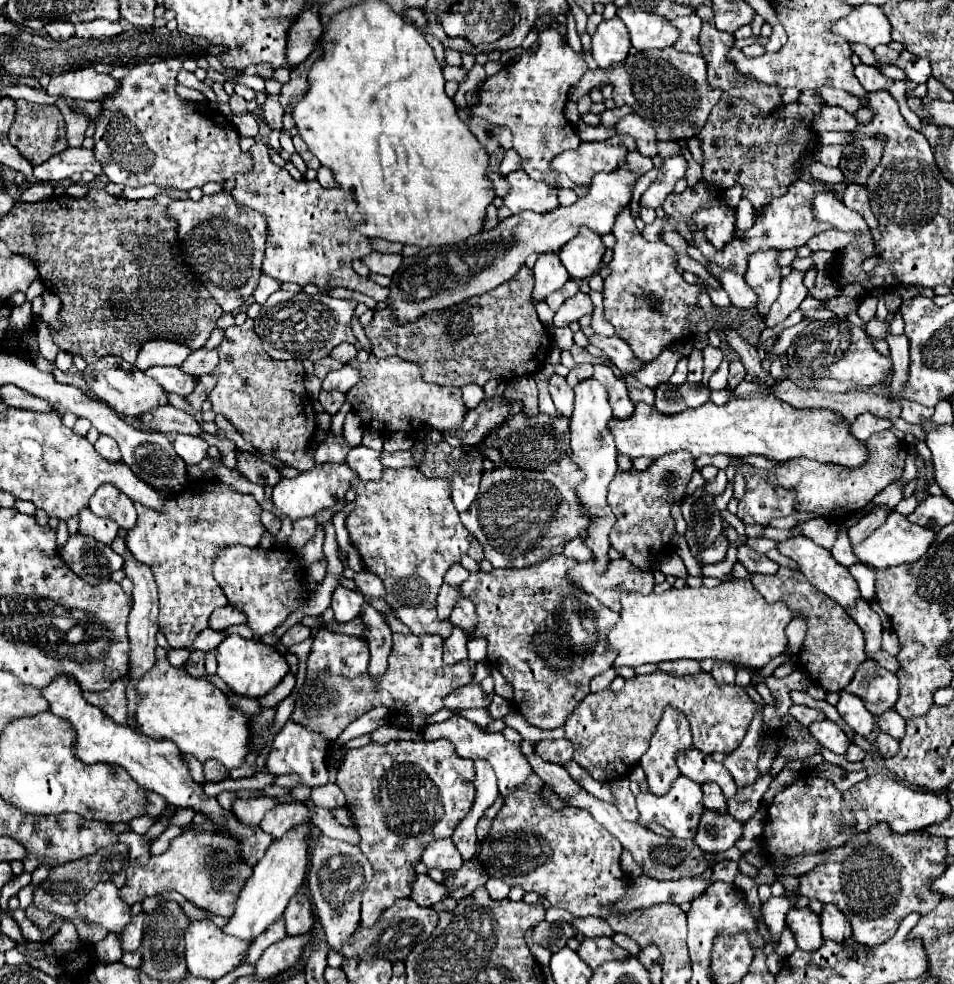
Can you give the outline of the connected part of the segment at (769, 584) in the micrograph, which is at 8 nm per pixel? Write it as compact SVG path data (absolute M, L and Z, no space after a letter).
M781 566L777 574L753 574L751 576L753 588L761 592L767 602L783 602L791 608L793 616L803 616L807 622L807 636L799 652L799 666L811 676L815 684L819 684L827 692L841 692L855 674L855 668L867 658L865 656L865 642L861 628L847 616L847 612L833 602L829 596L823 596L805 576L801 570L793 570Z

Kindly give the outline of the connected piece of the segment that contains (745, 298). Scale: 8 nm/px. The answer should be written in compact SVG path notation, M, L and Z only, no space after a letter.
M707 262L707 270L721 282L721 286L729 294L733 306L741 306L741 308L755 306L755 302L757 302L755 292L747 286L743 276L739 276L737 272L727 272L727 268L719 268L719 264L711 264L711 262Z

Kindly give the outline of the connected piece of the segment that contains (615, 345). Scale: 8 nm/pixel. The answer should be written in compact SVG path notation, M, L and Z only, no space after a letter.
M591 334L589 344L601 348L621 372L635 372L635 370L639 370L643 366L643 362L635 358L631 348L619 336L607 338L607 336L601 336L601 334Z

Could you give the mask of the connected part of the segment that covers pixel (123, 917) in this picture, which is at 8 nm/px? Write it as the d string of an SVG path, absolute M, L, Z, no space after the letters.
M99 882L77 904L81 920L99 924L105 930L123 936L125 926L131 922L131 906L119 896L119 888L113 882Z

